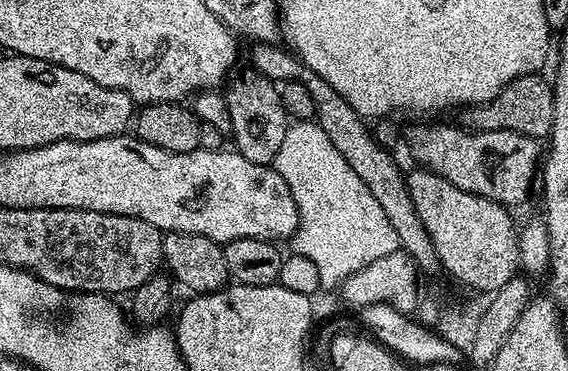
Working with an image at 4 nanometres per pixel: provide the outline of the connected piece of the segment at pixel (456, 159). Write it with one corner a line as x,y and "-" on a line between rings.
439,124
417,129
411,136
411,148
418,165
430,169
447,181
452,182
458,189
467,190
491,201
497,201
504,206
512,206
526,200
533,180
537,178
541,160
540,144
534,137
517,134
515,131
495,130
472,132
455,126

